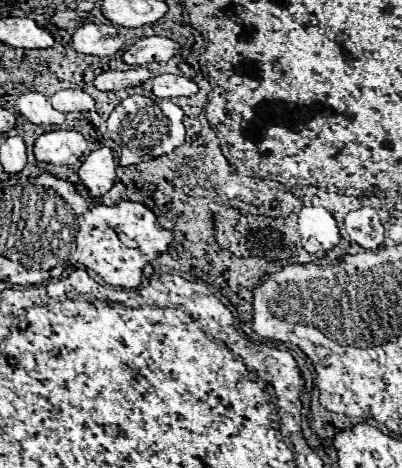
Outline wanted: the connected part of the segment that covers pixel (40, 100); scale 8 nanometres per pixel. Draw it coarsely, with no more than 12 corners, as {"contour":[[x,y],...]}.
{"contour":[[25,93],[17,109],[35,125],[63,125],[45,95]]}

